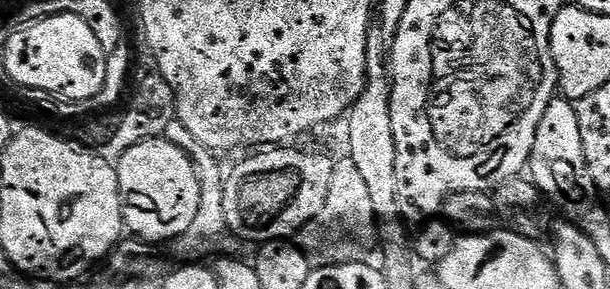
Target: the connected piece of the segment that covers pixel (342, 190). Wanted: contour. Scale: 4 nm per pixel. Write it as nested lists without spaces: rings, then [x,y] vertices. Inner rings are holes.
[[[348,155],[342,156],[341,160],[338,158],[333,164],[330,188],[327,193],[327,200],[324,203],[324,211],[321,212],[317,221],[318,224],[314,227],[303,229],[299,235],[300,248],[304,250],[305,256],[308,258],[312,268],[362,261],[366,258],[365,253],[367,249],[371,245],[374,246],[374,243],[376,242],[376,216],[373,204],[371,203],[367,182],[365,182],[359,169],[357,169],[355,163]]]

